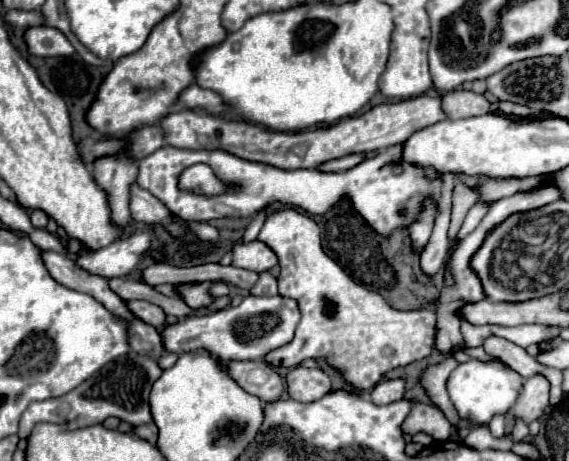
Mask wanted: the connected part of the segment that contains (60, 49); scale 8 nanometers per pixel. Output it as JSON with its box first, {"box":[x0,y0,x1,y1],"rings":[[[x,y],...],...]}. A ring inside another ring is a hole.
{"box":[23,27,73,57],"rings":[[[29,27],[23,35],[31,55],[39,57],[67,57],[73,53],[67,37],[55,27]]]}

